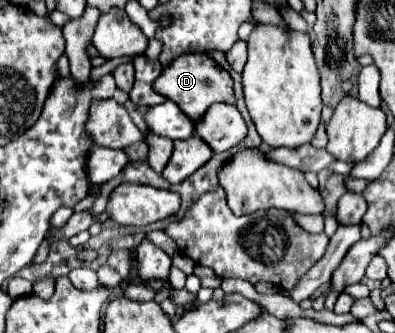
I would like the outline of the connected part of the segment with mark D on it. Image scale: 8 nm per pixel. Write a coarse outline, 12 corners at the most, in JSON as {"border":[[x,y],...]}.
{"border":[[207,53],[177,57],[153,85],[193,121],[235,105],[231,75]]}

